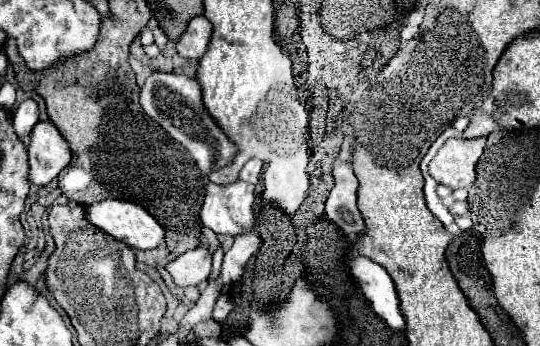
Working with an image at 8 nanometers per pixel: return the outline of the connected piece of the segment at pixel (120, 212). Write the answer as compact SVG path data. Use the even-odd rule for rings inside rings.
M107 198L107 200L101 200L101 202L93 202L85 208L85 218L93 226L97 226L99 230L103 230L109 236L125 242L131 248L141 248L141 250L157 248L165 238L165 230L161 228L161 224L143 206L137 206L137 204L125 202L125 200Z

